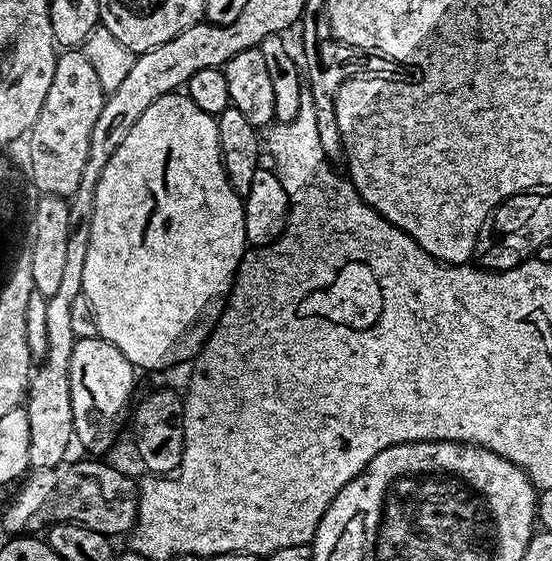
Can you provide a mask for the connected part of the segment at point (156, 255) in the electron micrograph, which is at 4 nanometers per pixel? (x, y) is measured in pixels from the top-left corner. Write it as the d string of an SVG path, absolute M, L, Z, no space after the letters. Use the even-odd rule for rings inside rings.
M173 93L158 97L158 101L151 103L142 113L142 117L134 121L134 129L130 129L130 133L126 133L126 141L118 145L114 157L110 157L110 165L102 169L102 177L96 186L94 221L90 225L90 246L86 253L86 265L82 269L82 294L90 297L97 336L114 345L114 349L118 349L122 357L126 357L132 362L133 367L141 372L164 371L167 367L176 367L179 363L187 364L195 360L210 333L216 328L221 313L224 312L228 294L232 291L232 283L236 280L236 271L249 246L244 220L244 200L234 193L224 167L220 164L216 120L217 116L198 109L198 105L194 105L194 101L189 99L187 94Z

